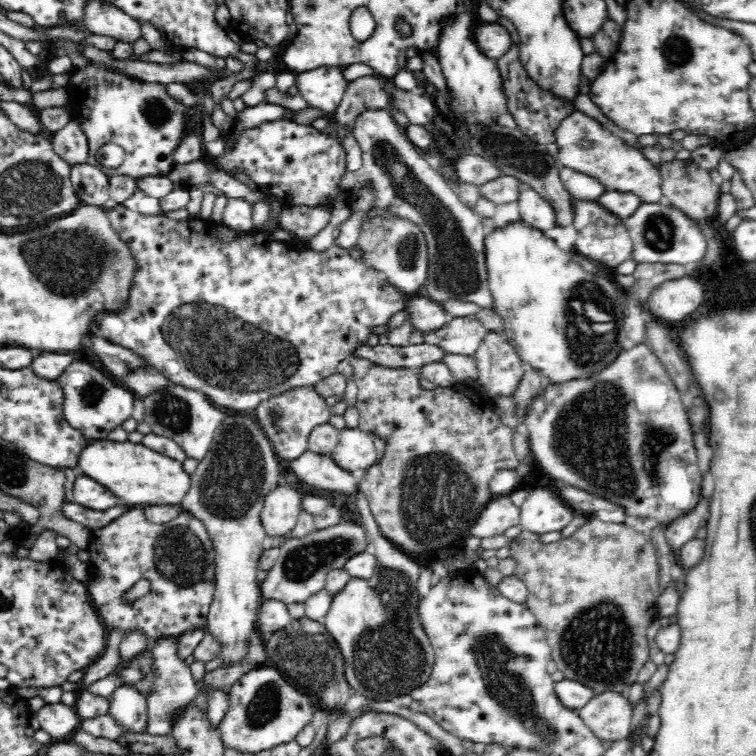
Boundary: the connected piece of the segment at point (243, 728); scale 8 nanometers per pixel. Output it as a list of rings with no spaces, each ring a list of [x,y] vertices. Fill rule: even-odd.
[[[267,664],[242,675],[230,688],[229,708],[217,726],[225,749],[255,754],[279,744],[295,740],[296,735],[311,723],[318,703],[290,683],[280,670]]]

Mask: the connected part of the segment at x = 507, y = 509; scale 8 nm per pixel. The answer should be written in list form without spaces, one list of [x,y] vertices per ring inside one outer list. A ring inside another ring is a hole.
[[[497,496],[489,501],[474,524],[470,526],[468,534],[478,538],[486,538],[504,534],[511,526],[520,524],[520,511],[507,496]]]

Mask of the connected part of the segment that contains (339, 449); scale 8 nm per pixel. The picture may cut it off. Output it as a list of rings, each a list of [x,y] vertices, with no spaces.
[[[344,427],[339,432],[338,444],[330,455],[338,466],[350,472],[366,470],[378,460],[372,435],[356,427]]]

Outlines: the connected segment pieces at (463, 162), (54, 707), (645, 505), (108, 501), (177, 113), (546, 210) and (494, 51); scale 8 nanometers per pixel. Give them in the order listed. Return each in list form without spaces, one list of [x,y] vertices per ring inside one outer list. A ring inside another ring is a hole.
[[[458,156],[452,160],[453,174],[461,182],[468,182],[474,185],[487,183],[502,176],[501,170],[496,168],[495,163],[485,160],[482,156]]]
[[[62,702],[46,704],[38,713],[33,714],[33,723],[50,734],[52,741],[67,740],[70,734],[80,728],[82,720],[74,706]]]
[[[637,342],[638,346],[624,350],[618,354],[618,358],[614,362],[610,362],[610,366],[598,374],[594,374],[594,378],[576,378],[576,380],[568,380],[562,384],[547,384],[544,388],[544,394],[532,398],[530,408],[526,410],[524,419],[522,420],[528,429],[528,440],[531,448],[532,459],[536,460],[542,470],[546,470],[546,474],[550,474],[556,480],[564,480],[572,486],[578,486],[590,494],[595,494],[600,498],[605,498],[610,502],[620,506],[626,510],[626,514],[638,516],[642,520],[654,520],[656,524],[663,524],[665,527],[676,520],[682,514],[688,514],[690,510],[694,510],[694,506],[700,500],[700,484],[702,484],[702,472],[698,469],[698,459],[696,458],[696,448],[692,444],[693,431],[690,420],[688,418],[687,404],[685,396],[676,388],[674,381],[667,373],[665,366],[660,359],[654,354],[650,347],[644,342]]]
[[[78,473],[73,484],[73,497],[76,503],[92,510],[106,510],[118,504],[118,496],[106,490],[106,486],[94,482],[90,476]]]
[[[94,63],[66,70],[70,76],[65,86],[70,99],[68,106],[89,143],[87,164],[100,167],[109,177],[125,174],[138,179],[166,176],[176,166],[173,154],[184,138],[186,112],[190,107],[172,98],[165,84],[135,80]],[[108,143],[122,147],[126,153],[124,163],[117,168],[105,168],[98,162],[98,150]]]
[[[523,185],[518,195],[520,219],[540,231],[556,228],[556,215],[549,202],[530,187]]]
[[[478,21],[473,28],[473,39],[478,50],[488,58],[497,60],[508,52],[513,44],[508,30],[500,23]]]

